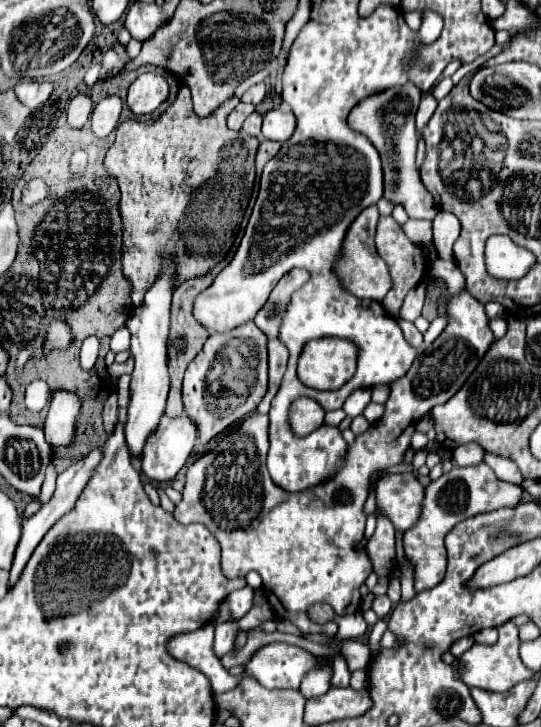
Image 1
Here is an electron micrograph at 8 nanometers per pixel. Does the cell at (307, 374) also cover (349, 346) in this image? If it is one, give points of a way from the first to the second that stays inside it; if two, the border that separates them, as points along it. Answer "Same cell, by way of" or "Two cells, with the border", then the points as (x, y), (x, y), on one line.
Same cell, by way of (327, 364)

